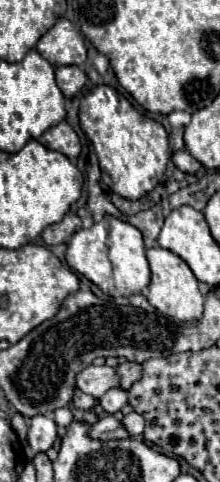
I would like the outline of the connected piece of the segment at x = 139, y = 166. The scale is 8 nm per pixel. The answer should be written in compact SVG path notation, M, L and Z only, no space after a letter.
M96 85L82 97L80 127L96 149L100 171L102 171L102 181L116 195L134 201L164 181L166 163L172 155L166 129L158 121L140 113L114 87Z

